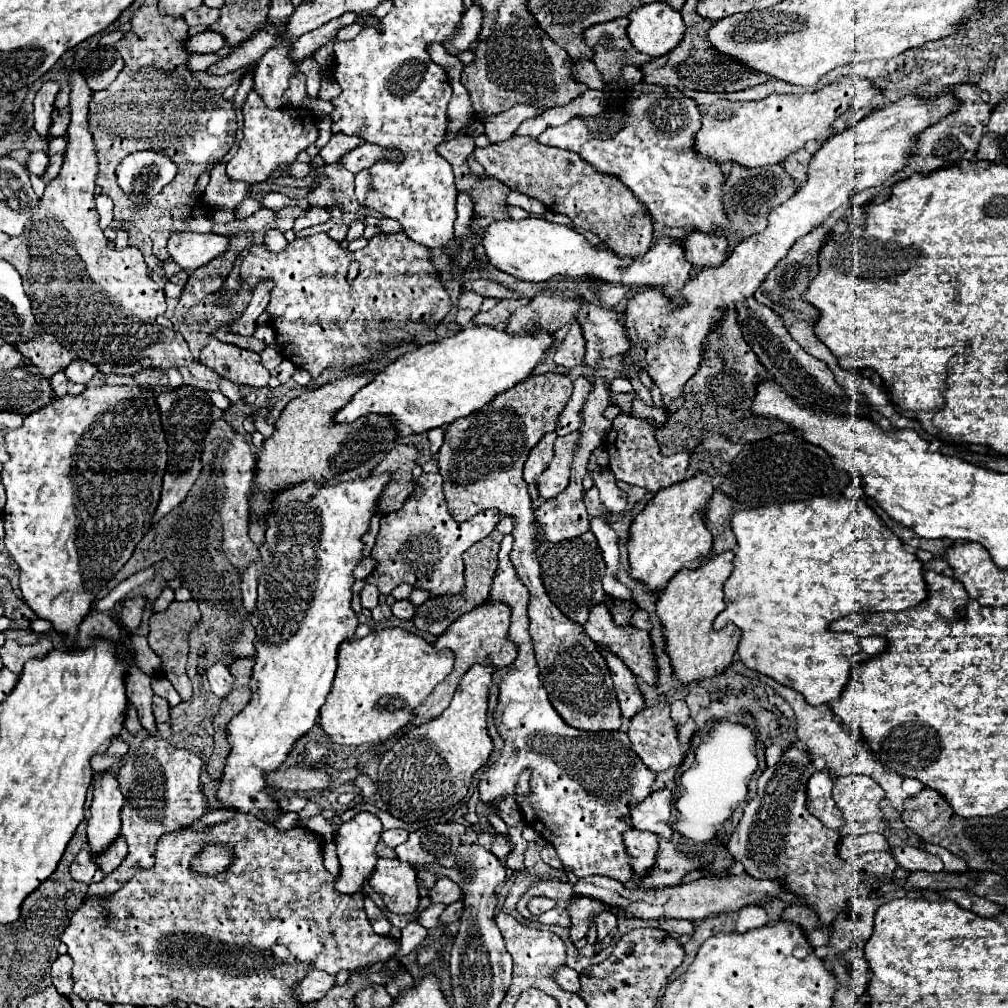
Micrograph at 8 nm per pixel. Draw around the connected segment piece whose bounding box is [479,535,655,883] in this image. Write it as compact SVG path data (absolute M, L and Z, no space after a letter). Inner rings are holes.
M509 535L501 541L499 567L497 567L497 575L493 579L487 601L489 603L505 603L511 609L509 641L515 643L519 653L499 683L499 701L497 701L493 719L495 719L495 727L497 727L499 735L503 737L503 749L501 749L499 759L495 763L489 763L479 779L481 801L493 801L497 797L503 799L507 795L513 795L515 801L519 803L519 807L521 807L521 801L527 801L529 807L523 809L523 813L529 815L531 827L555 847L563 865L571 867L579 879L589 877L589 875L605 875L605 877L625 883L633 877L633 869L631 869L629 857L623 849L623 831L631 829L631 815L629 815L631 805L637 805L639 801L643 801L643 797L647 797L651 793L655 773L651 769L647 769L643 765L643 761L639 761L639 757L635 757L635 753L631 753L629 739L627 739L625 731L585 733L585 731L569 727L551 707L547 691L543 689L543 685L539 681L539 667L537 667L531 637L527 631L527 627L529 627L529 617L527 617L529 593L527 593L527 587L519 581L515 567L509 561L511 547L513 547L513 537ZM523 769L535 769L535 777L531 777L531 795L515 795L517 777Z

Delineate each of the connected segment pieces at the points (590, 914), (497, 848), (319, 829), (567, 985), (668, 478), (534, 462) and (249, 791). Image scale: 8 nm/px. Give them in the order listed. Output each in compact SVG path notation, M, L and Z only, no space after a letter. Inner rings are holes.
M577 897L568 906L567 911L571 917L571 929L569 937L571 941L579 941L587 935L589 925L593 923L593 917L597 917L603 911L613 911L609 905L603 905L597 899L587 899L587 897Z
M487 827L487 831L495 837L495 839L493 839L491 853L493 853L495 857L499 857L499 861L503 861L503 863L505 863L505 859L507 859L507 855L509 855L509 851L511 851L511 847L509 847L509 843L507 843L507 837L505 837L505 835L501 835L501 833L497 833L497 829L495 829L495 827Z
M317 815L317 817L309 817L309 819L297 819L297 825L309 829L311 833L315 833L315 835L319 835L319 837L323 837L325 843L333 841L335 825L331 825L331 823L329 823L325 817L321 817L321 815Z
M557 967L555 969L555 973L553 973L553 977L555 977L555 981L557 981L557 985L561 987L561 989L565 989L565 991L577 991L579 989L579 973L577 971L573 971L573 969L569 969L569 967Z
M619 393L615 395L615 403L621 407L619 417L613 421L613 427L607 435L607 453L609 453L609 469L615 473L615 477L619 481L625 481L629 485L637 485L637 487L645 487L651 493L657 493L663 487L669 487L677 481L681 481L681 477L685 475L687 467L689 467L689 453L675 453L671 457L663 457L659 453L659 445L655 441L655 431L659 429L659 425L649 425L643 419L637 419L631 415L631 401L635 397L633 393ZM681 463L681 477L679 477L679 465Z
M555 431L547 433L547 435L531 449L531 453L529 453L527 461L525 461L525 475L523 475L523 477L525 477L527 485L529 485L529 493L531 493L531 497L533 497L533 505L535 505L535 507L541 503L539 493L537 493L537 489L535 489L535 477L537 477L539 473L543 473L543 469L545 469L547 463L551 461L555 439L557 439L557 433L555 433Z
M367 477L357 481L347 481L347 485L323 485L315 487L311 481L297 485L275 497L275 509L267 517L267 539L261 545L261 559L265 575L259 583L259 625L255 637L255 665L251 673L251 701L237 713L227 725L227 741L231 753L225 761L221 787L217 789L217 799L225 809L237 813L251 813L265 821L275 821L283 811L275 797L267 793L265 775L277 771L297 739L301 739L319 719L319 707L325 703L335 669L337 669L337 649L339 645L353 637L357 629L357 615L351 609L351 585L353 569L361 561L363 541L361 537L369 531L369 521L375 511L375 501L387 485L387 477Z

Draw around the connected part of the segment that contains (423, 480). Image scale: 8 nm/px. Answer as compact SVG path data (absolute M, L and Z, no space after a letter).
M427 475L413 479L415 485L423 485L421 495L411 495L405 499L399 511L387 513L381 517L381 529L377 535L377 543L371 551L371 559L375 567L365 583L379 585L379 593L389 595L393 587L401 583L413 581L415 589L423 589L429 597L443 597L443 595L457 595L463 593L465 579L463 579L463 561L461 555L477 541L485 539L499 523L499 511L487 509L475 515L471 521L457 523L451 519L445 507L443 495L437 493L437 487L443 485L441 475Z

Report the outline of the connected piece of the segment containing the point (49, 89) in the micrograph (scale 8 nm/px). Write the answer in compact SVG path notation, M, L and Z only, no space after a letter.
M47 81L35 95L35 129L39 135L49 137L49 121L51 121L51 111L53 111L53 101L59 91L59 83Z

